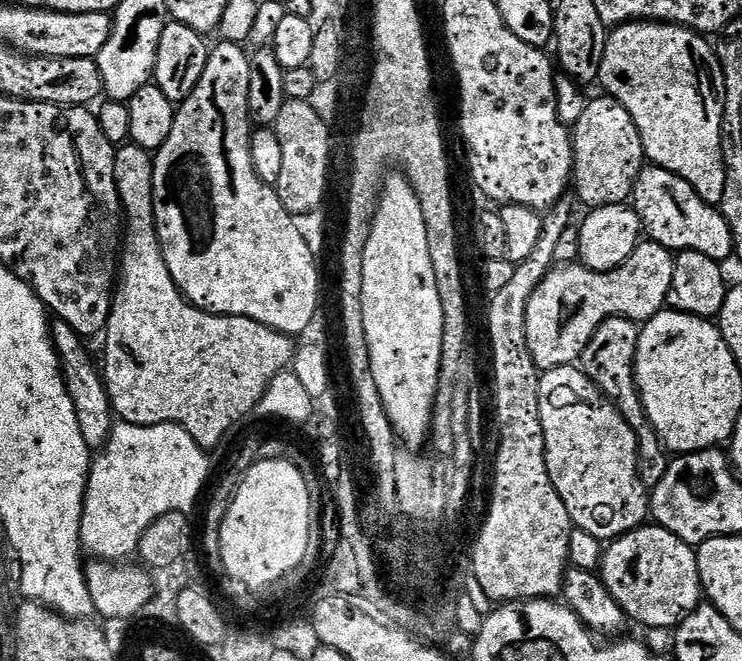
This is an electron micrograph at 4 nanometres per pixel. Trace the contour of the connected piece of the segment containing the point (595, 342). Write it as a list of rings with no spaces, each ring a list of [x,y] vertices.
[[[621,316],[606,318],[606,322],[598,326],[594,338],[590,338],[586,350],[582,350],[578,367],[586,374],[586,378],[590,378],[600,387],[601,394],[616,407],[622,418],[626,418],[630,430],[634,430],[638,442],[638,474],[645,489],[651,490],[666,475],[670,453],[658,438],[646,414],[646,406],[642,406],[642,398],[636,385],[636,351],[640,329],[641,325],[635,320],[627,320]]]

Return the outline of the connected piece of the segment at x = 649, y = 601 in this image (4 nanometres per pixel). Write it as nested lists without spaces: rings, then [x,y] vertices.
[[[641,526],[611,541],[604,549],[598,575],[606,590],[622,606],[629,621],[648,628],[675,629],[701,604],[704,587],[700,585],[696,548],[659,526]]]

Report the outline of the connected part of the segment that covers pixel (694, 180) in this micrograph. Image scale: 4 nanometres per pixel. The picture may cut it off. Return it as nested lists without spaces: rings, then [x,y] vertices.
[[[629,20],[626,24],[615,25],[607,35],[598,84],[612,99],[626,106],[626,114],[634,118],[645,157],[655,167],[670,170],[670,174],[678,174],[678,178],[690,182],[708,205],[719,206],[722,189],[726,186],[722,158],[724,79],[715,47],[707,44],[704,41],[707,39],[693,28],[655,20]]]

